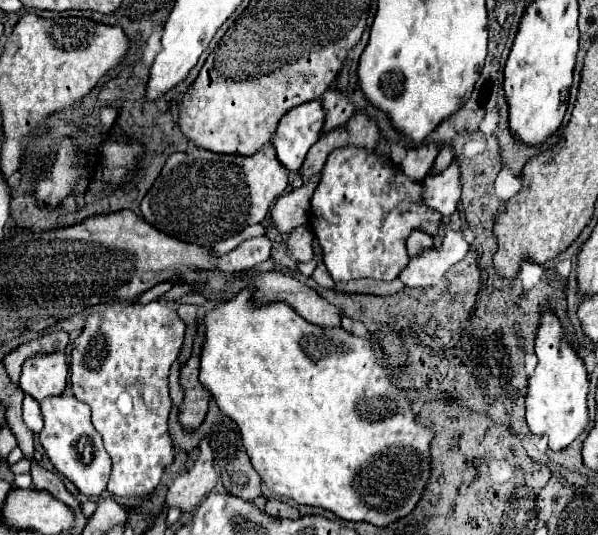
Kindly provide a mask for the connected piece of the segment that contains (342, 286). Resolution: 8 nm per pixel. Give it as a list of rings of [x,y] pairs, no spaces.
[[[397,278],[391,282],[379,282],[379,280],[353,280],[353,282],[337,282],[335,290],[343,292],[357,292],[357,294],[373,294],[373,296],[391,296],[399,290],[403,290],[405,284]]]

